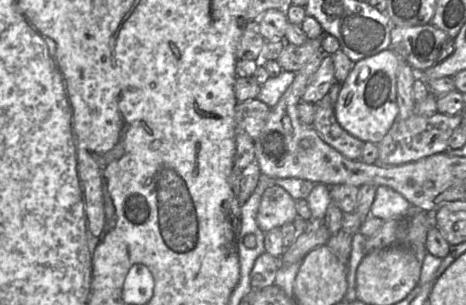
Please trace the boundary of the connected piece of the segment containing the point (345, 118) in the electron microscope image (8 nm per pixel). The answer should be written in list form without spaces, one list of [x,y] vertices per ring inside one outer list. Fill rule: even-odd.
[[[391,49],[354,63],[348,77],[341,84],[334,105],[340,126],[363,142],[378,144],[387,134],[398,116],[397,69],[401,59]]]

